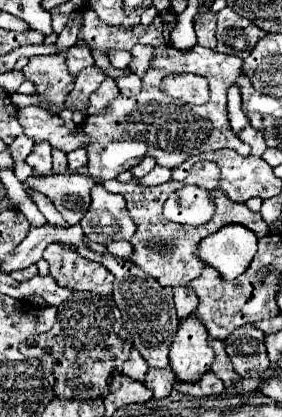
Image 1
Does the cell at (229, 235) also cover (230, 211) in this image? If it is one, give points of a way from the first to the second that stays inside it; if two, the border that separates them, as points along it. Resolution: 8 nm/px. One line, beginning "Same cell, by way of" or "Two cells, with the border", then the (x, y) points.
Two cells, with the border (205, 265), (205, 262), (196, 256), (198, 244), (204, 238), (218, 232), (222, 226), (241, 224), (256, 232), (259, 237)

